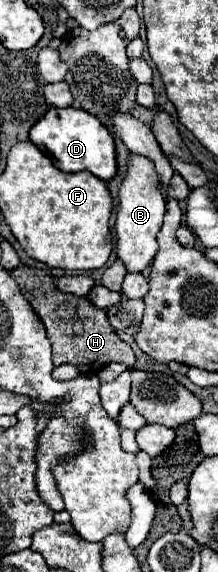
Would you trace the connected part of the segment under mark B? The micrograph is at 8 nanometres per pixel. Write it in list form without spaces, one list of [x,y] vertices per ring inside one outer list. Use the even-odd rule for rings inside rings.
[[[131,156],[129,172],[119,188],[119,212],[115,222],[117,232],[117,256],[125,264],[127,272],[143,272],[151,260],[155,258],[159,246],[157,246],[157,232],[163,224],[165,214],[165,196],[161,190],[159,176],[153,168],[153,162],[145,156]]]

